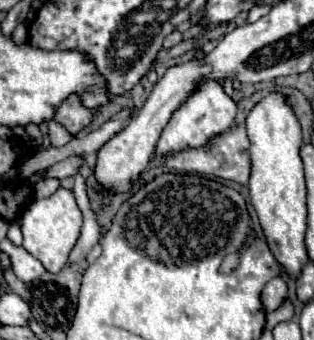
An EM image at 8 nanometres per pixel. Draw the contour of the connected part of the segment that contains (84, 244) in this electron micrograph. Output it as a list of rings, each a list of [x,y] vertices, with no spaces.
[[[76,173],[74,175],[74,179],[76,179],[76,185],[74,185],[74,189],[72,189],[72,193],[74,193],[74,197],[76,197],[76,203],[78,203],[78,207],[80,207],[80,211],[82,211],[82,215],[84,215],[84,225],[82,225],[82,233],[80,233],[80,239],[78,239],[78,243],[74,245],[74,249],[72,249],[72,253],[70,253],[70,263],[76,263],[76,261],[80,261],[80,259],[84,259],[86,255],[88,255],[88,251],[100,241],[100,223],[98,223],[98,219],[96,219],[96,213],[92,211],[92,207],[90,207],[90,203],[88,203],[88,193],[84,193],[84,177],[80,175],[80,173]]]

